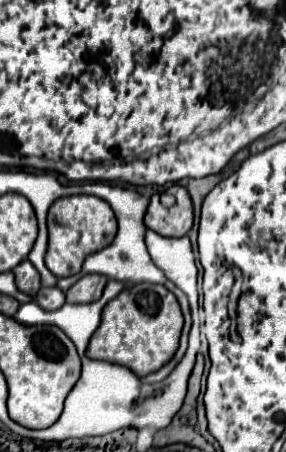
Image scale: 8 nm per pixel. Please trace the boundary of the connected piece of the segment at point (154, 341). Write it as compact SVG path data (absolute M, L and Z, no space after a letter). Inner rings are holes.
M157 283L127 285L105 309L99 329L93 333L87 357L129 367L137 377L161 369L177 351L183 315L171 291Z

